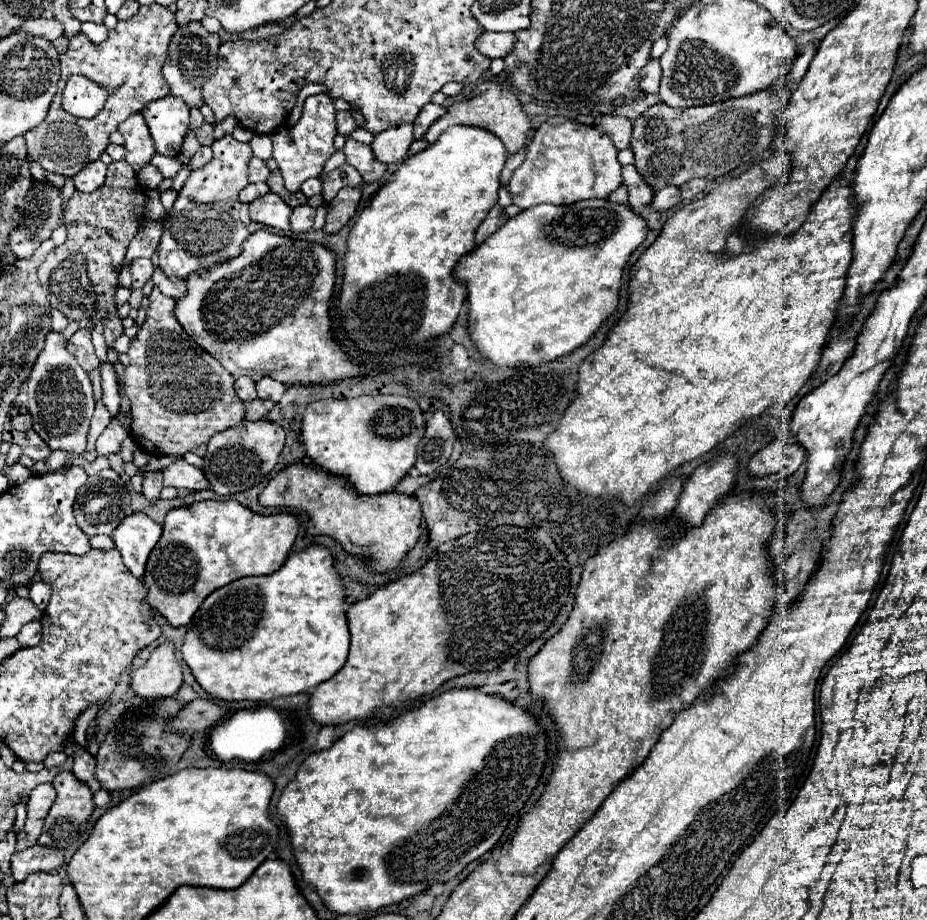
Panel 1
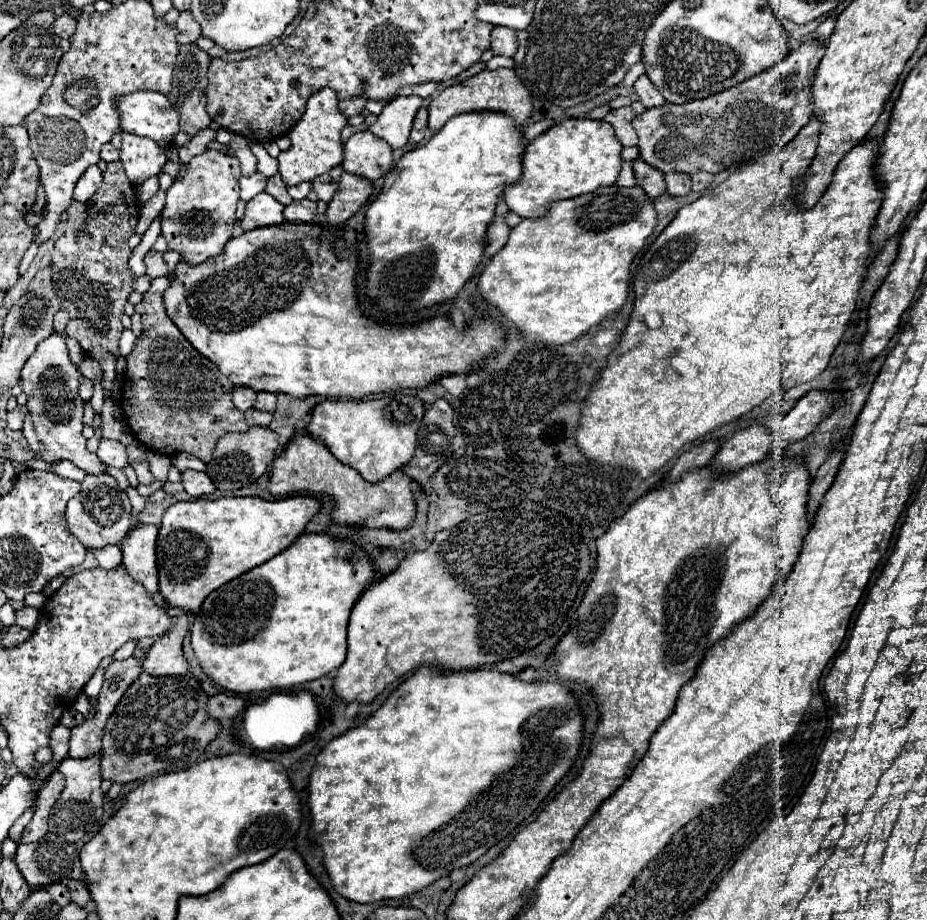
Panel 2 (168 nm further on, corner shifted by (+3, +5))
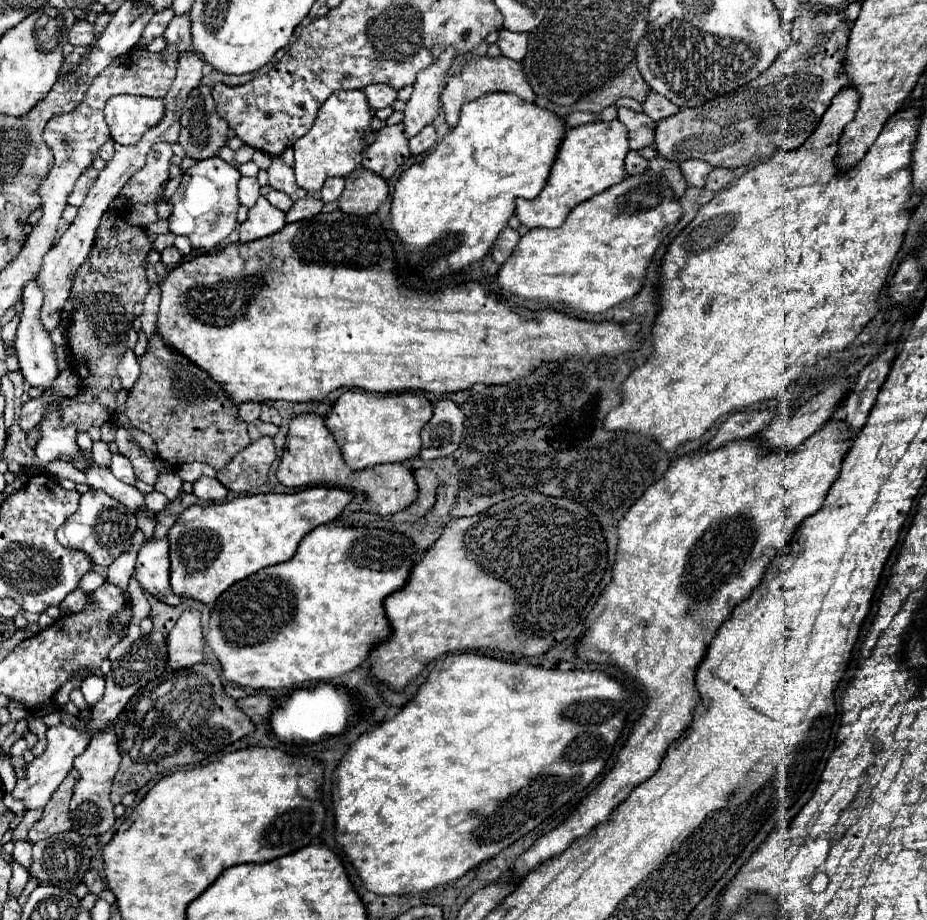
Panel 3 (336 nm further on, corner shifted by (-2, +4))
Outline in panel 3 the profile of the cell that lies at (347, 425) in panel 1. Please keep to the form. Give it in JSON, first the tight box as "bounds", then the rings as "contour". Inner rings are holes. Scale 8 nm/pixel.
{"bounds":[325,390,433,470],"contour":[[[347,390],[339,396],[325,424],[335,436],[349,468],[365,470],[387,462],[405,462],[421,450],[421,430],[433,416],[433,406],[417,394],[371,394]]]}

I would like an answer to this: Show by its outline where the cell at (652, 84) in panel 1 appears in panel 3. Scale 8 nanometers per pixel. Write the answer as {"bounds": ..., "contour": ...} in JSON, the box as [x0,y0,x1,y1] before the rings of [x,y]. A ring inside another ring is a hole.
{"bounds":[643,92,679,122],"contour":[[[649,92],[647,100],[643,102],[643,112],[645,112],[651,120],[659,122],[659,120],[665,120],[665,118],[677,114],[679,108],[677,108],[675,104],[671,104],[667,98],[663,98],[663,96],[655,94],[655,92]]]}

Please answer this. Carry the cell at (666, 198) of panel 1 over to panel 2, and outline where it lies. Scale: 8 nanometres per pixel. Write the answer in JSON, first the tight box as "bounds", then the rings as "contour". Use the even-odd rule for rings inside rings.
{"bounds":[666,173,690,197],"contour":[[[668,173],[666,175],[666,193],[672,197],[682,197],[690,193],[690,177],[682,173]]]}

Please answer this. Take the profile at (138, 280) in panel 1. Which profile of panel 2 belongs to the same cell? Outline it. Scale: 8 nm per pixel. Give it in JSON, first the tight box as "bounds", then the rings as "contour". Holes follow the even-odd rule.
{"bounds":[144,251,166,279],"contour":[[[148,251],[146,257],[144,257],[144,263],[146,263],[146,275],[150,279],[156,279],[156,277],[164,277],[166,275],[166,263],[162,259],[162,253],[158,251]]]}

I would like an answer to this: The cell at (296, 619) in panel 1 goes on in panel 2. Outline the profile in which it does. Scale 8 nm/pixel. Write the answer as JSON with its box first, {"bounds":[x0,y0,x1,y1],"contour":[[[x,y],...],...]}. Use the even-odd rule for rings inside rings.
{"bounds":[190,533,376,695],"contour":[[[302,533],[288,549],[284,549],[282,553],[278,553],[276,557],[272,557],[270,561],[254,567],[252,571],[246,571],[244,575],[236,577],[234,581],[218,587],[216,591],[212,591],[200,611],[196,613],[196,619],[194,619],[194,625],[190,629],[192,633],[192,651],[194,655],[198,657],[198,663],[202,667],[202,671],[216,683],[220,685],[222,689],[226,691],[232,691],[232,693],[240,693],[240,695],[246,695],[246,693],[254,693],[254,691],[272,691],[272,689],[288,689],[288,687],[294,687],[294,685],[302,685],[306,681],[314,681],[314,679],[320,679],[332,671],[336,671],[344,659],[346,659],[346,625],[348,625],[348,617],[350,617],[350,611],[358,599],[358,595],[366,589],[366,583],[368,581],[374,581],[376,579],[376,573],[372,569],[372,563],[370,563],[370,557],[356,545],[352,543],[344,543],[344,541],[338,541],[334,537],[330,537],[328,533]]]}

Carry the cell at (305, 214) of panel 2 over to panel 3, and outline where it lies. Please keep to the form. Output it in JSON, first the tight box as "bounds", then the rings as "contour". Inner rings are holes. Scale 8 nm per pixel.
{"bounds":[285,194,323,222],"contour":[[[309,194],[309,196],[293,202],[291,210],[285,214],[285,220],[287,222],[297,222],[297,220],[303,220],[303,218],[311,218],[311,216],[319,214],[321,208],[323,208],[323,202]]]}

